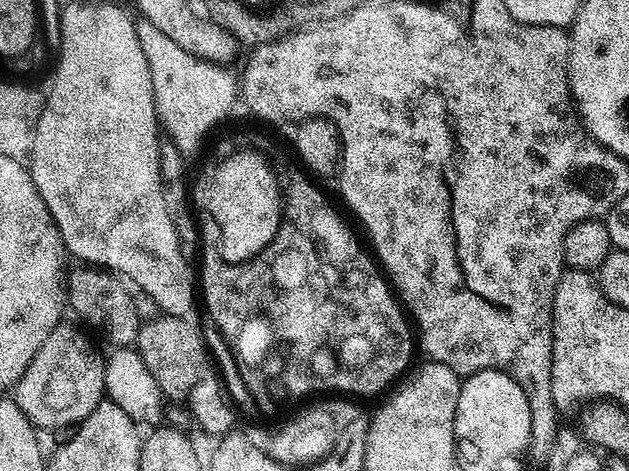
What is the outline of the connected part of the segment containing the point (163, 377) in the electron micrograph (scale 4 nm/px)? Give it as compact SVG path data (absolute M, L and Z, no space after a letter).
M157 317L139 325L136 349L144 364L148 364L148 372L152 372L152 380L156 380L163 399L181 403L207 373L206 342L190 318Z

